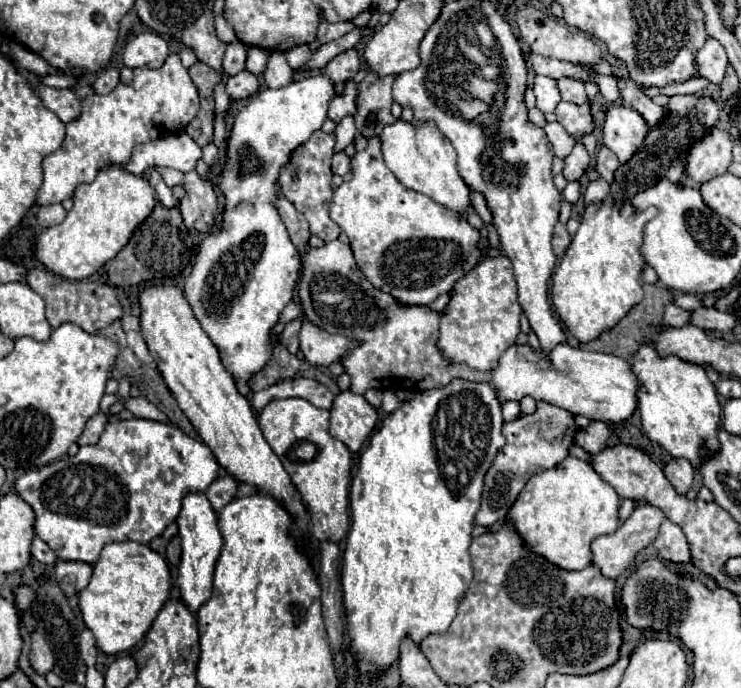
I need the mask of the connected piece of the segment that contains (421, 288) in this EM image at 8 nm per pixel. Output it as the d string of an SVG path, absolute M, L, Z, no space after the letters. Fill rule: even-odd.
M371 138L367 148L353 156L351 168L353 178L349 182L343 182L335 190L331 218L349 236L357 266L375 288L391 294L403 306L427 306L441 294L447 294L461 276L465 276L479 264L481 256L485 254L479 248L479 230L473 228L461 214L433 202L425 194L405 188L385 166L381 144L377 138Z

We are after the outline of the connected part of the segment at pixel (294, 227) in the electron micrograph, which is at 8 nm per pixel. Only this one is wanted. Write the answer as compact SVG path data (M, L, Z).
M279 194L279 202L277 202L277 208L279 208L279 214L289 230L289 236L293 240L293 244L299 248L299 250L305 250L307 248L307 242L311 238L311 232L309 232L309 224L305 220L305 216L301 212L295 210L295 206L283 196Z

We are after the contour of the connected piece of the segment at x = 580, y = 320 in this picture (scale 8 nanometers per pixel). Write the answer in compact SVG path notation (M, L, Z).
M703 92L671 96L665 108L667 116L661 124L649 126L643 150L617 168L609 196L585 206L579 230L553 274L553 306L579 342L589 342L601 332L611 330L643 300L639 276L643 274L645 258L639 248L643 244L645 224L657 214L657 210L635 210L633 196L655 186L659 180L669 180L681 186L685 182L689 148L715 128L721 114L717 100Z

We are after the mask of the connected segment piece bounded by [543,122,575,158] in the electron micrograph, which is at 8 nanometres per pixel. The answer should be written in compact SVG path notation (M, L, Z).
M551 122L551 124L545 124L543 126L549 142L553 144L553 150L555 150L555 156L559 158L565 158L567 152L571 152L571 148L575 146L575 140L571 136L567 136L565 128L559 124L559 122Z

